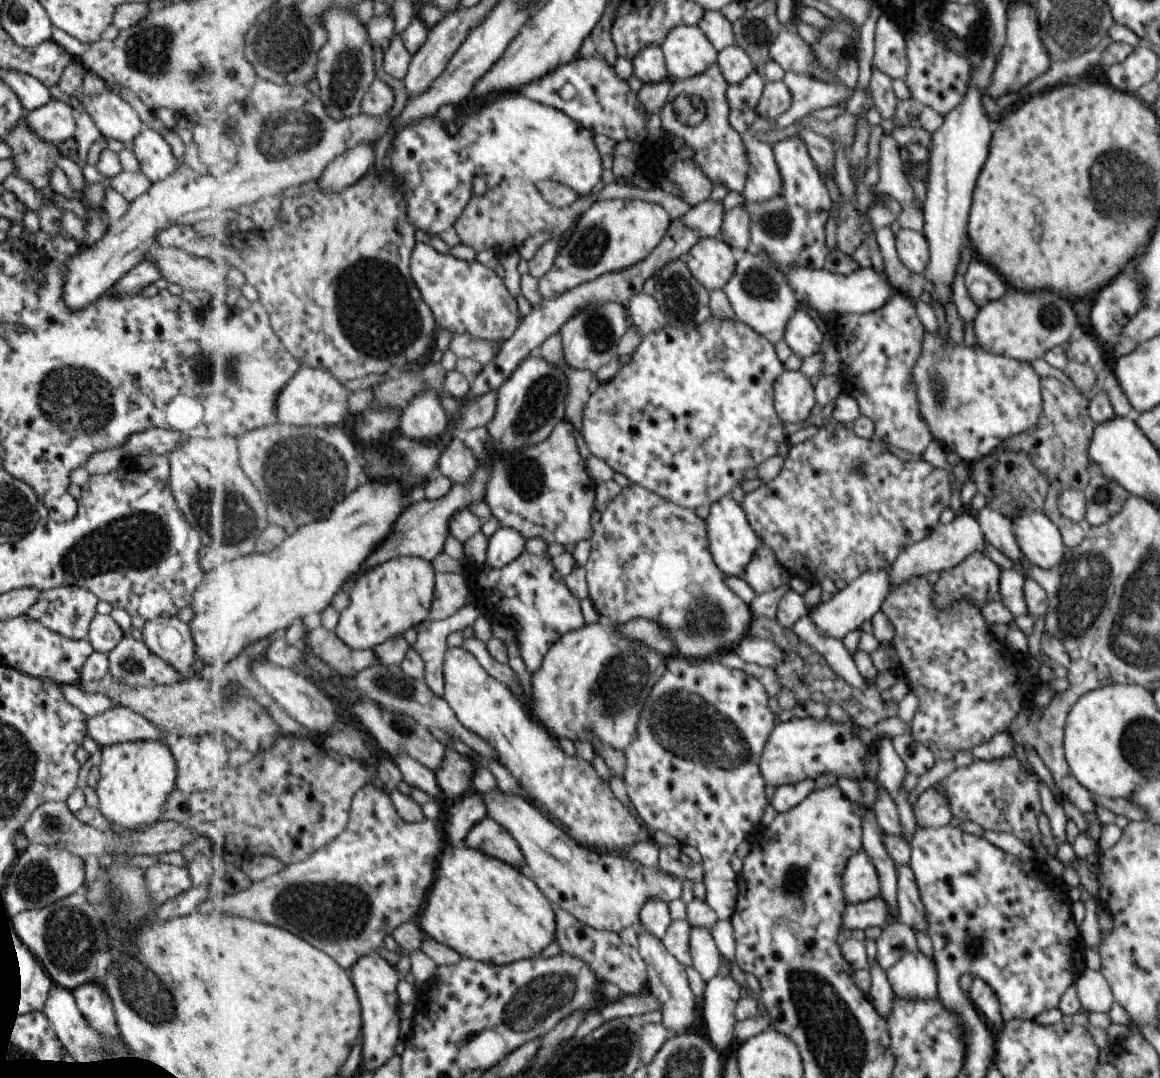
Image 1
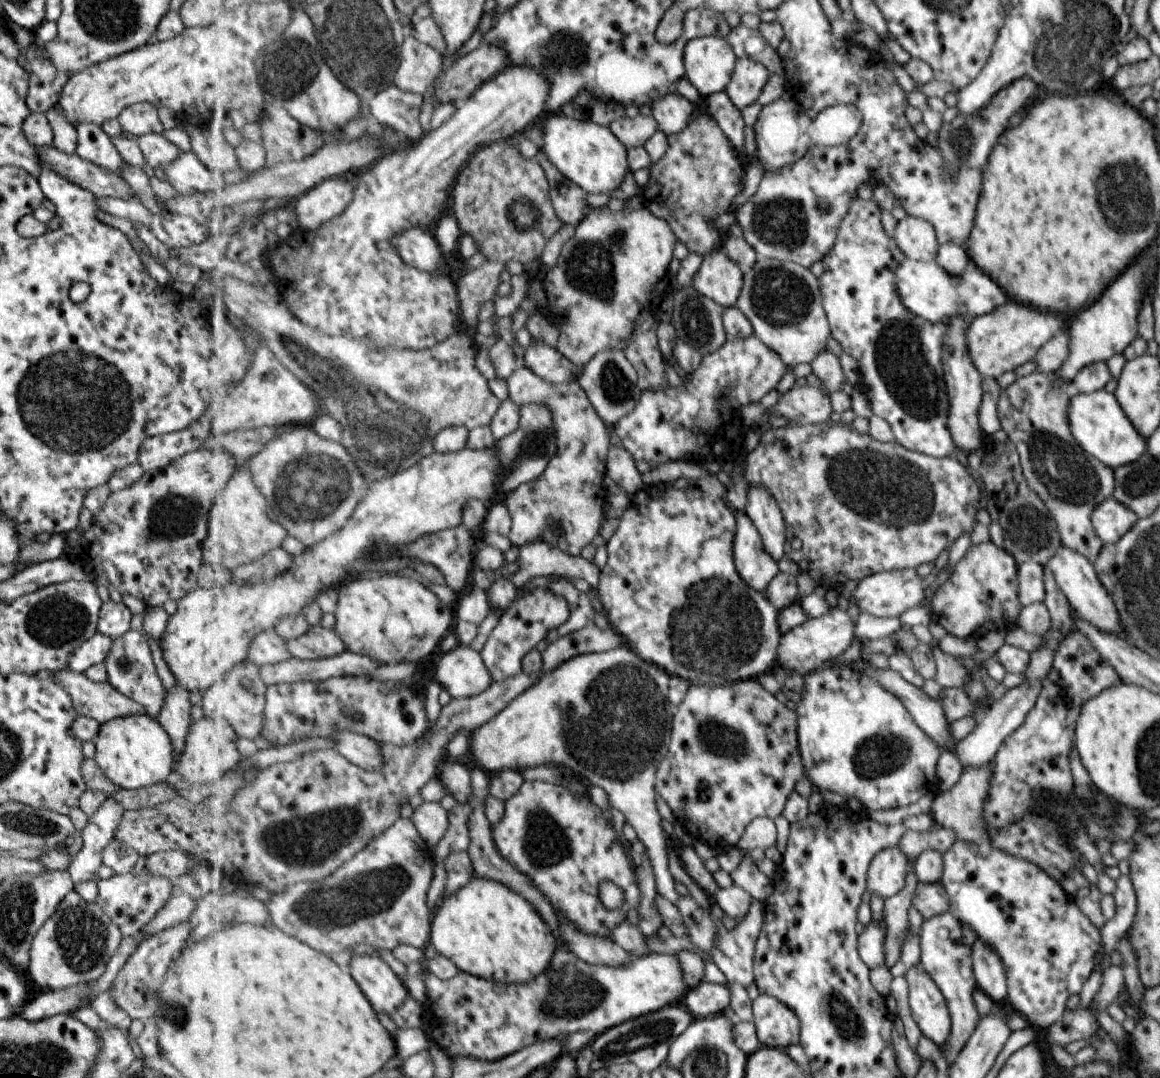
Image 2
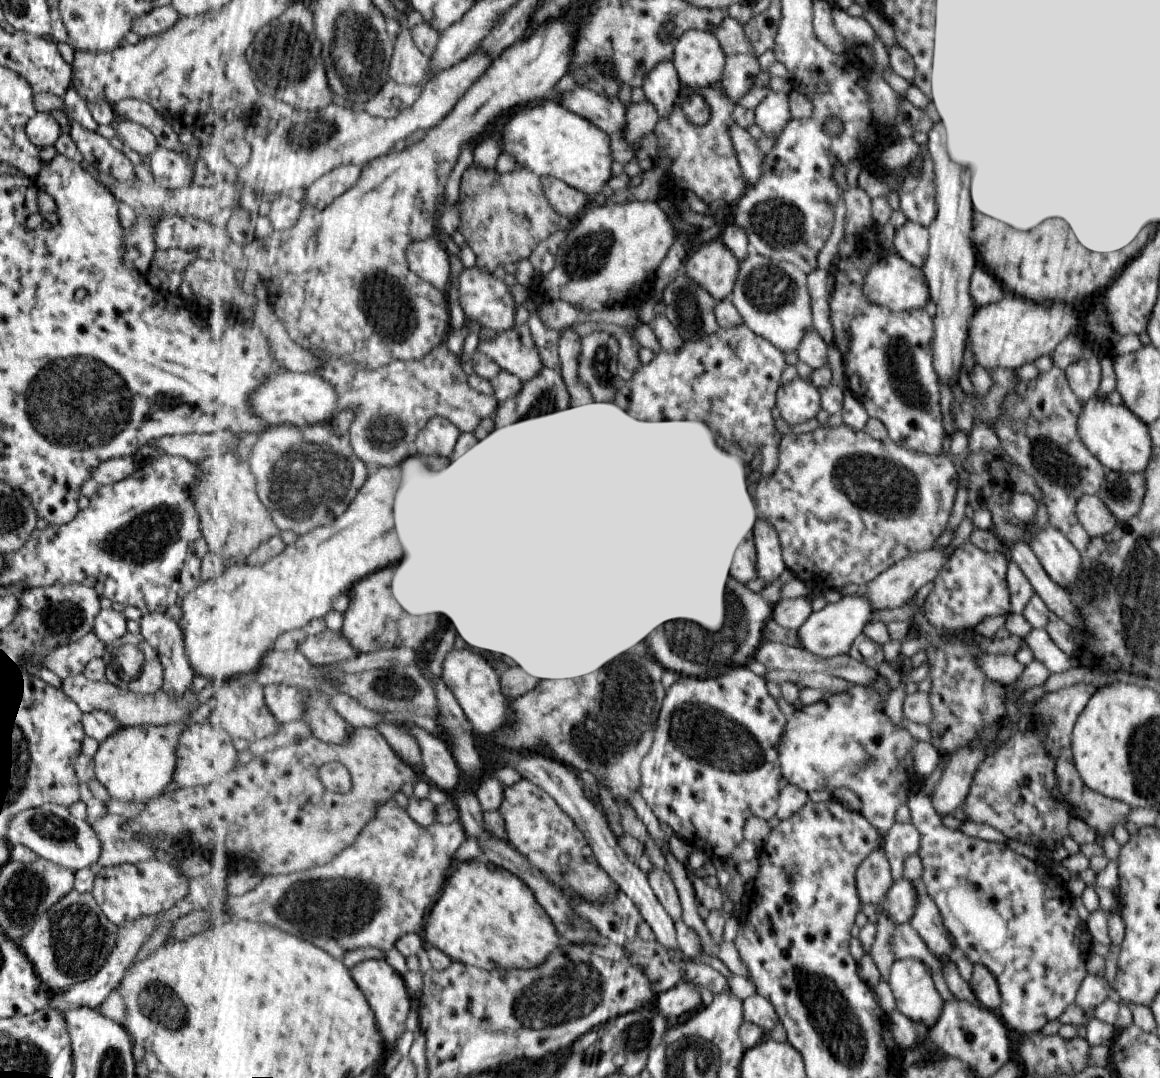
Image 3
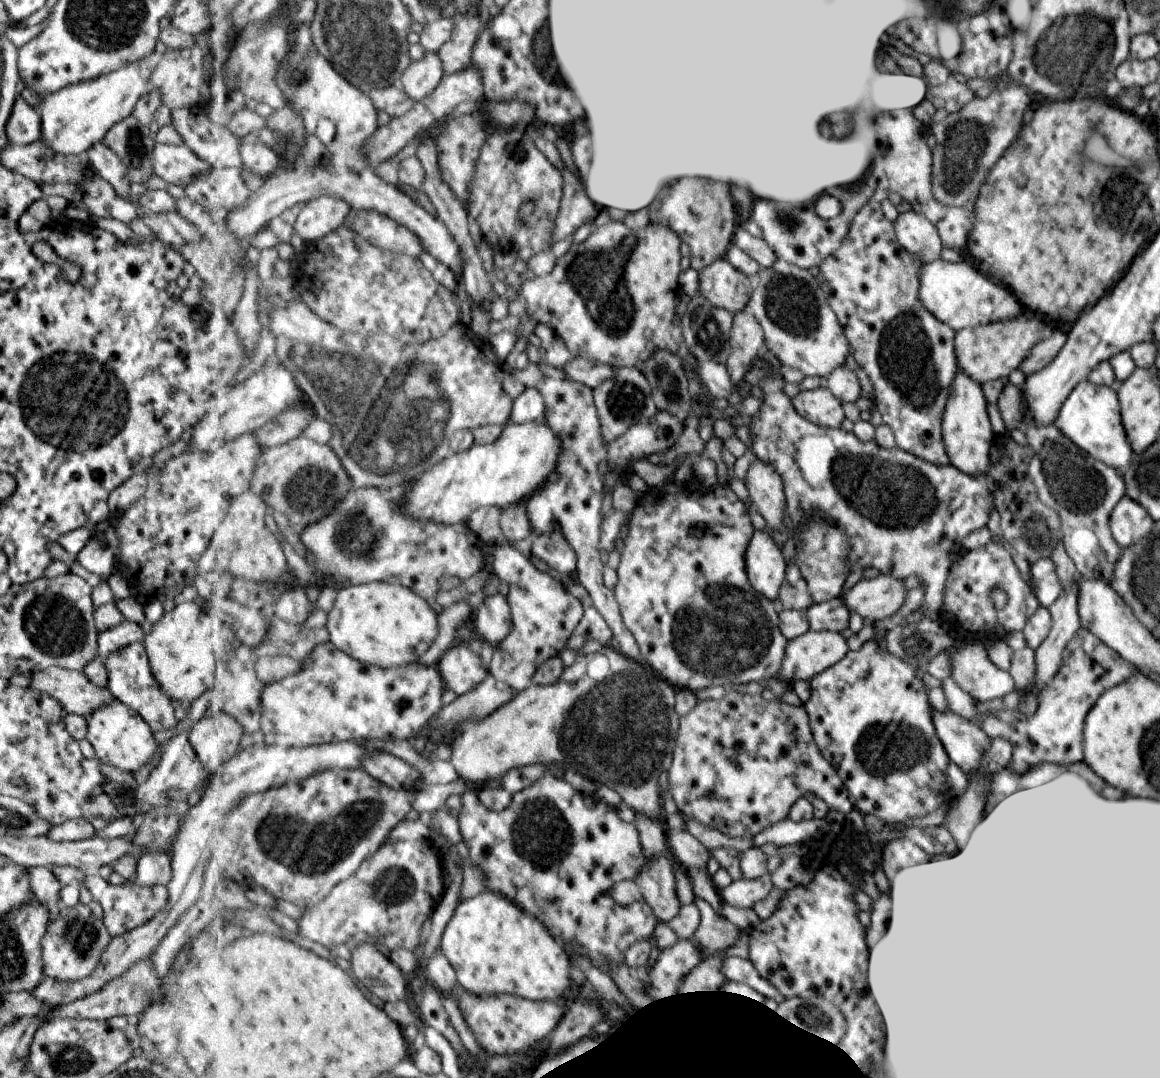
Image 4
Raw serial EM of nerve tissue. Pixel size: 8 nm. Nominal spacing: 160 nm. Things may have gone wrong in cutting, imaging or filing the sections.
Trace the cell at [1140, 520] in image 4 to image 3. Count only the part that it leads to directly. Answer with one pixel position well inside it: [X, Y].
[1095, 518]

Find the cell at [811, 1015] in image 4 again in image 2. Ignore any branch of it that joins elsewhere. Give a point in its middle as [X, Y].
[779, 1028]

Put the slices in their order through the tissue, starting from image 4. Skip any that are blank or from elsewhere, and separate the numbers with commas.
4, 2, 3, 1

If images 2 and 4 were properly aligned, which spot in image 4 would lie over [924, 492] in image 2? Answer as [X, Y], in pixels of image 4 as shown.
[924, 492]

